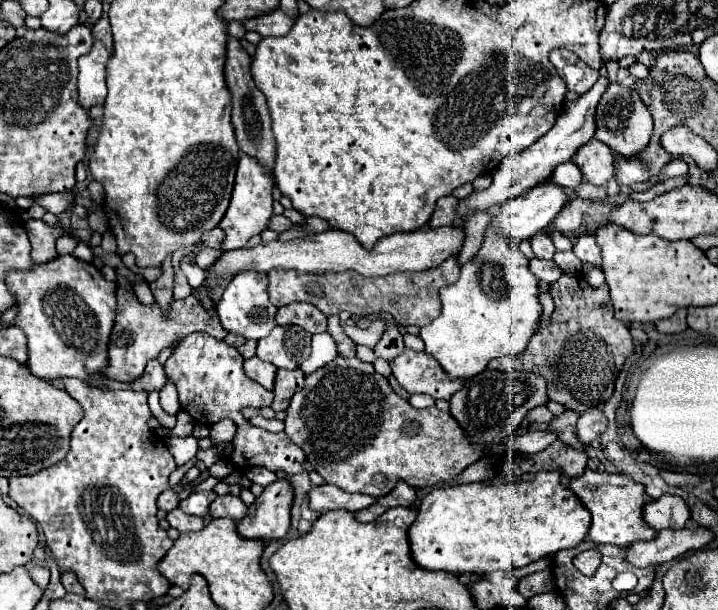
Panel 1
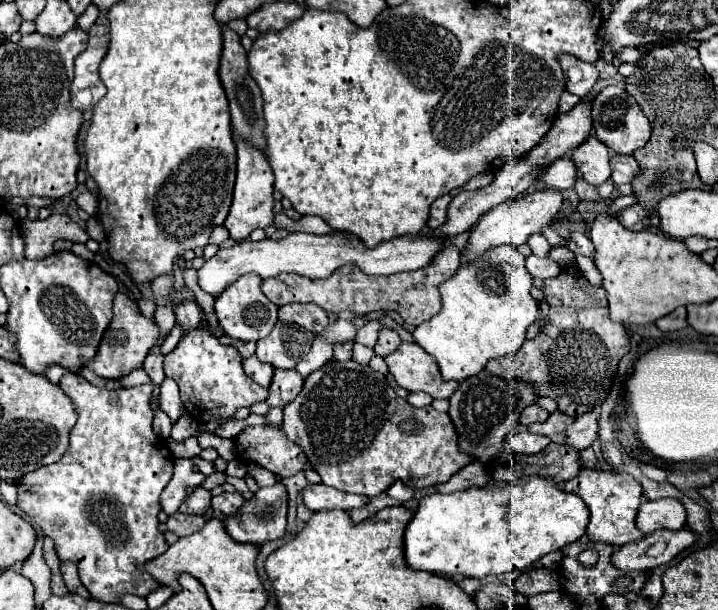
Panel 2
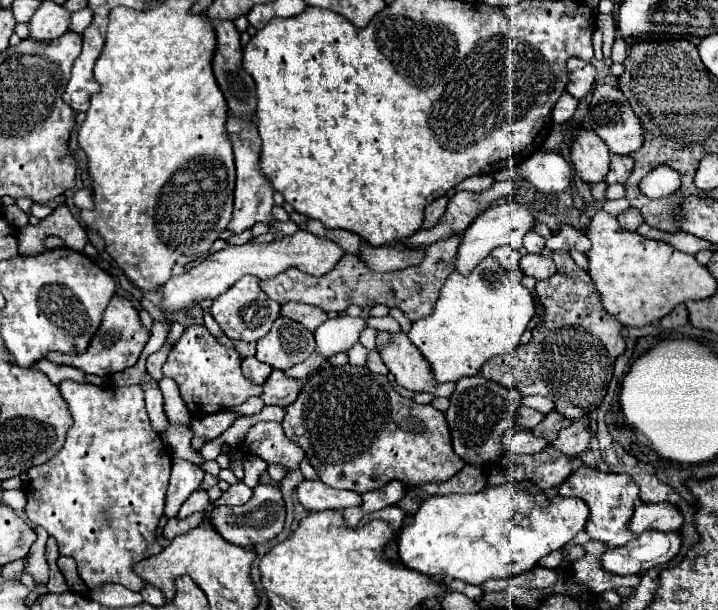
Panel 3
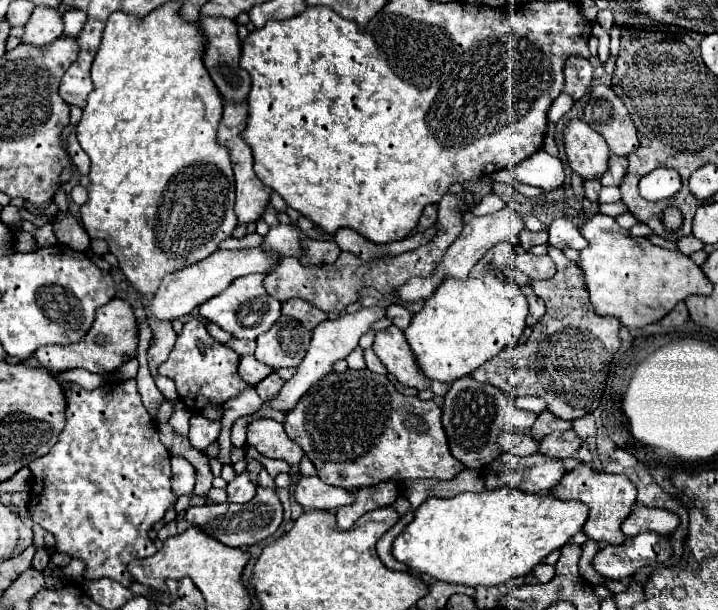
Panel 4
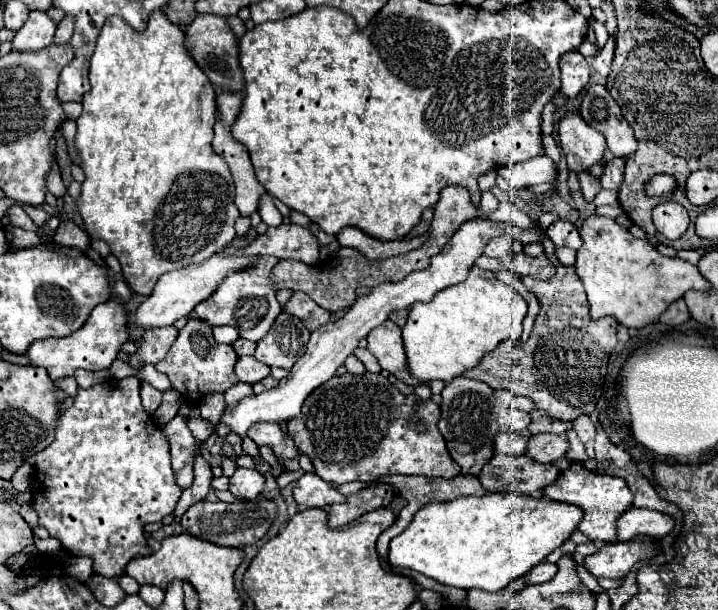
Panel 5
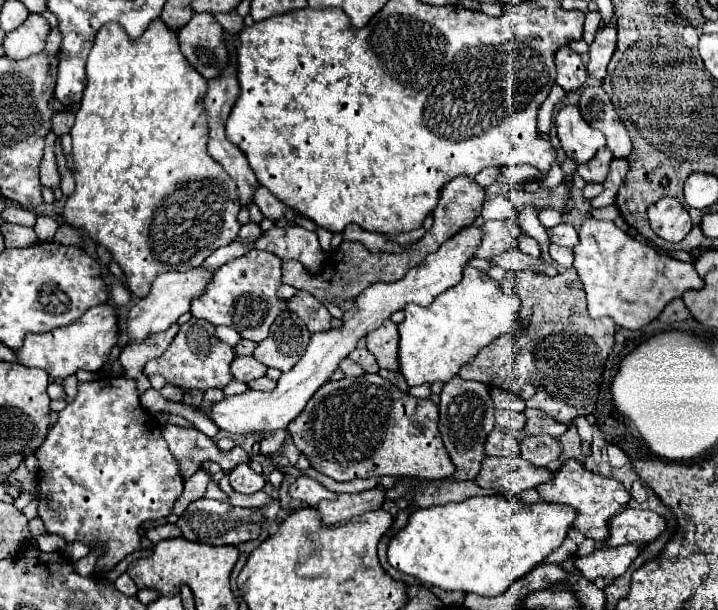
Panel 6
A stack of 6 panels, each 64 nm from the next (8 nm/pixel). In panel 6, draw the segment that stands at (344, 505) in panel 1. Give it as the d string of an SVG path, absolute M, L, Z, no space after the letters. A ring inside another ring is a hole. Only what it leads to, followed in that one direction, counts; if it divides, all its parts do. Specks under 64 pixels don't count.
M300 476L300 478L296 478L296 482L290 486L290 496L296 498L296 500L304 500L308 506L314 508L320 500L324 500L324 498L332 500L332 498L336 498L338 494L326 490L320 482L316 482L316 480L310 478L310 476Z

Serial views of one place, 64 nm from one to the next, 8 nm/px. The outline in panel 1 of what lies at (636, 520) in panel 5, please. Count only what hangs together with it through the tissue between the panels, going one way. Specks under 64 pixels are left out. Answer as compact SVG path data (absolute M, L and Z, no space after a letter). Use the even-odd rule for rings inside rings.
M662 496L644 504L644 522L654 530L684 528L690 520L690 508L680 496Z

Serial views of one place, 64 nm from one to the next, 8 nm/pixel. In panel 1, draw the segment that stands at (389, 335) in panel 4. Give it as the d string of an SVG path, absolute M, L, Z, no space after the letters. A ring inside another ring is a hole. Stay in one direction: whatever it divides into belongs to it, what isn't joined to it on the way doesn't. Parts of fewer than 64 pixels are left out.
M404 348L400 356L390 360L390 368L408 394L430 394L432 398L450 400L450 396L462 386L462 380L450 380L444 376L442 366L426 352Z

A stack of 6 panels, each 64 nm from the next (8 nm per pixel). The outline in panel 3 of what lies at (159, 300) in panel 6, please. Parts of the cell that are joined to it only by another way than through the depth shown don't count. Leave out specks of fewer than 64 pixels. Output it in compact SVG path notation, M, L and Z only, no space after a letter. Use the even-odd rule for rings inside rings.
M298 230L296 234L288 236L288 242L270 242L270 244L242 244L242 246L228 246L220 252L210 254L202 262L198 262L194 268L180 276L172 276L162 286L162 302L160 310L164 314L178 314L184 310L190 310L192 306L200 304L202 300L214 300L222 292L226 292L236 280L240 280L246 274L258 276L258 278L270 278L280 272L284 272L288 266L296 266L308 274L323 276L331 271L338 260L344 256L340 246L328 238L318 238L306 230Z

